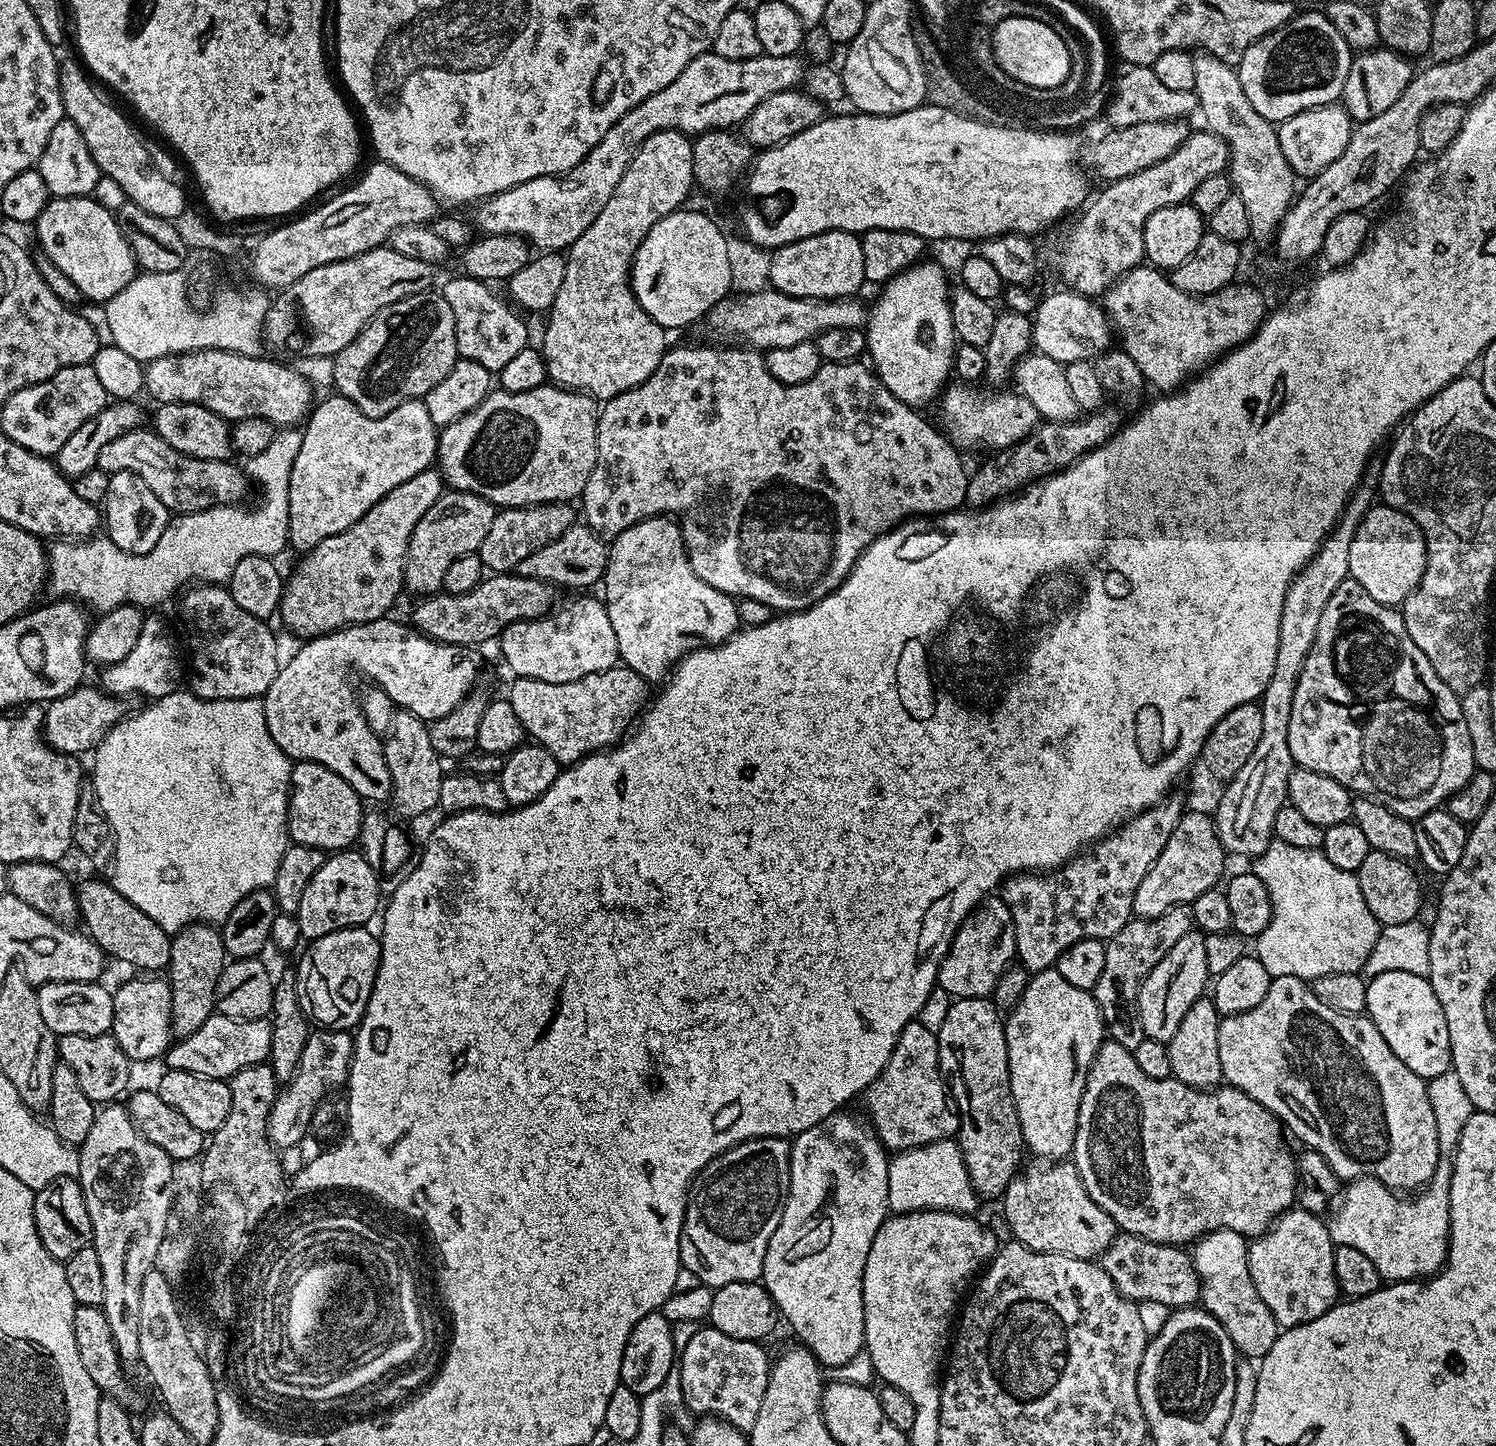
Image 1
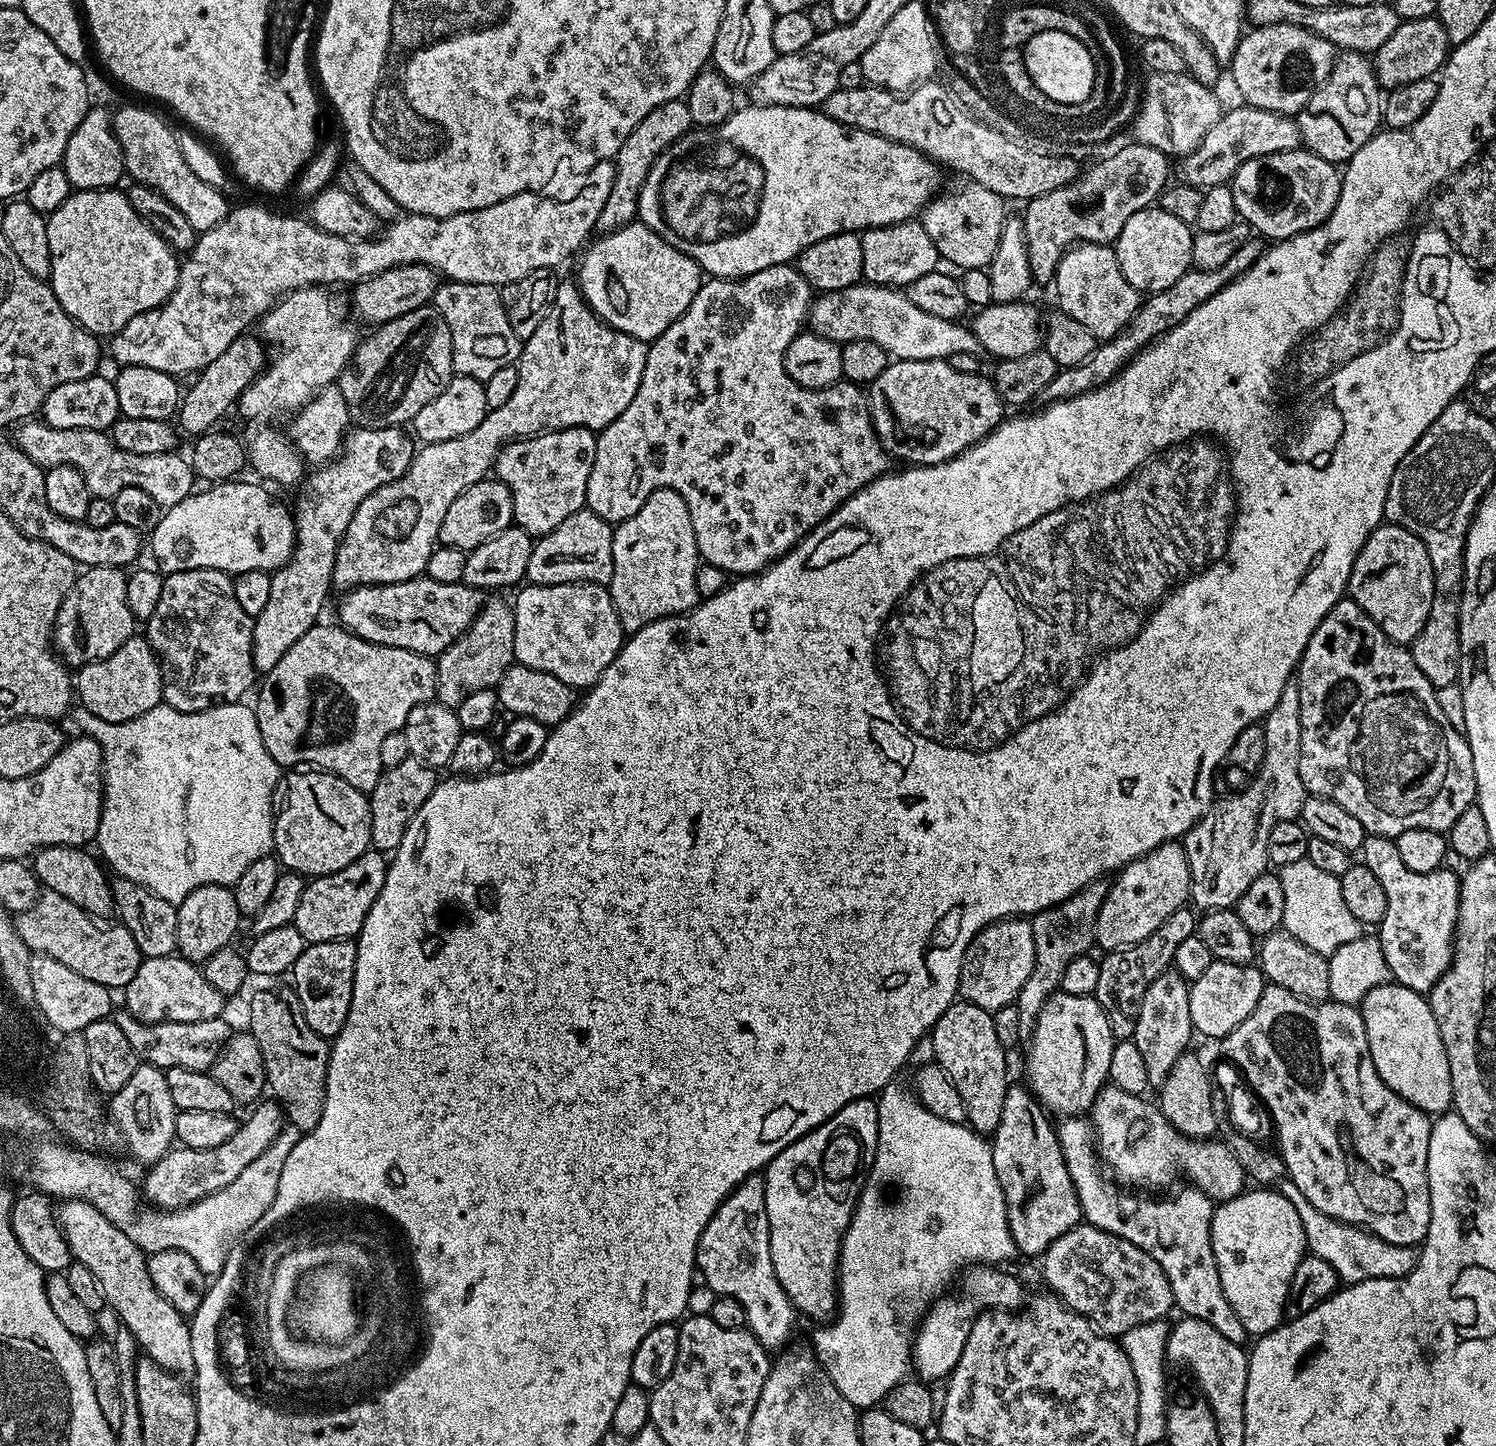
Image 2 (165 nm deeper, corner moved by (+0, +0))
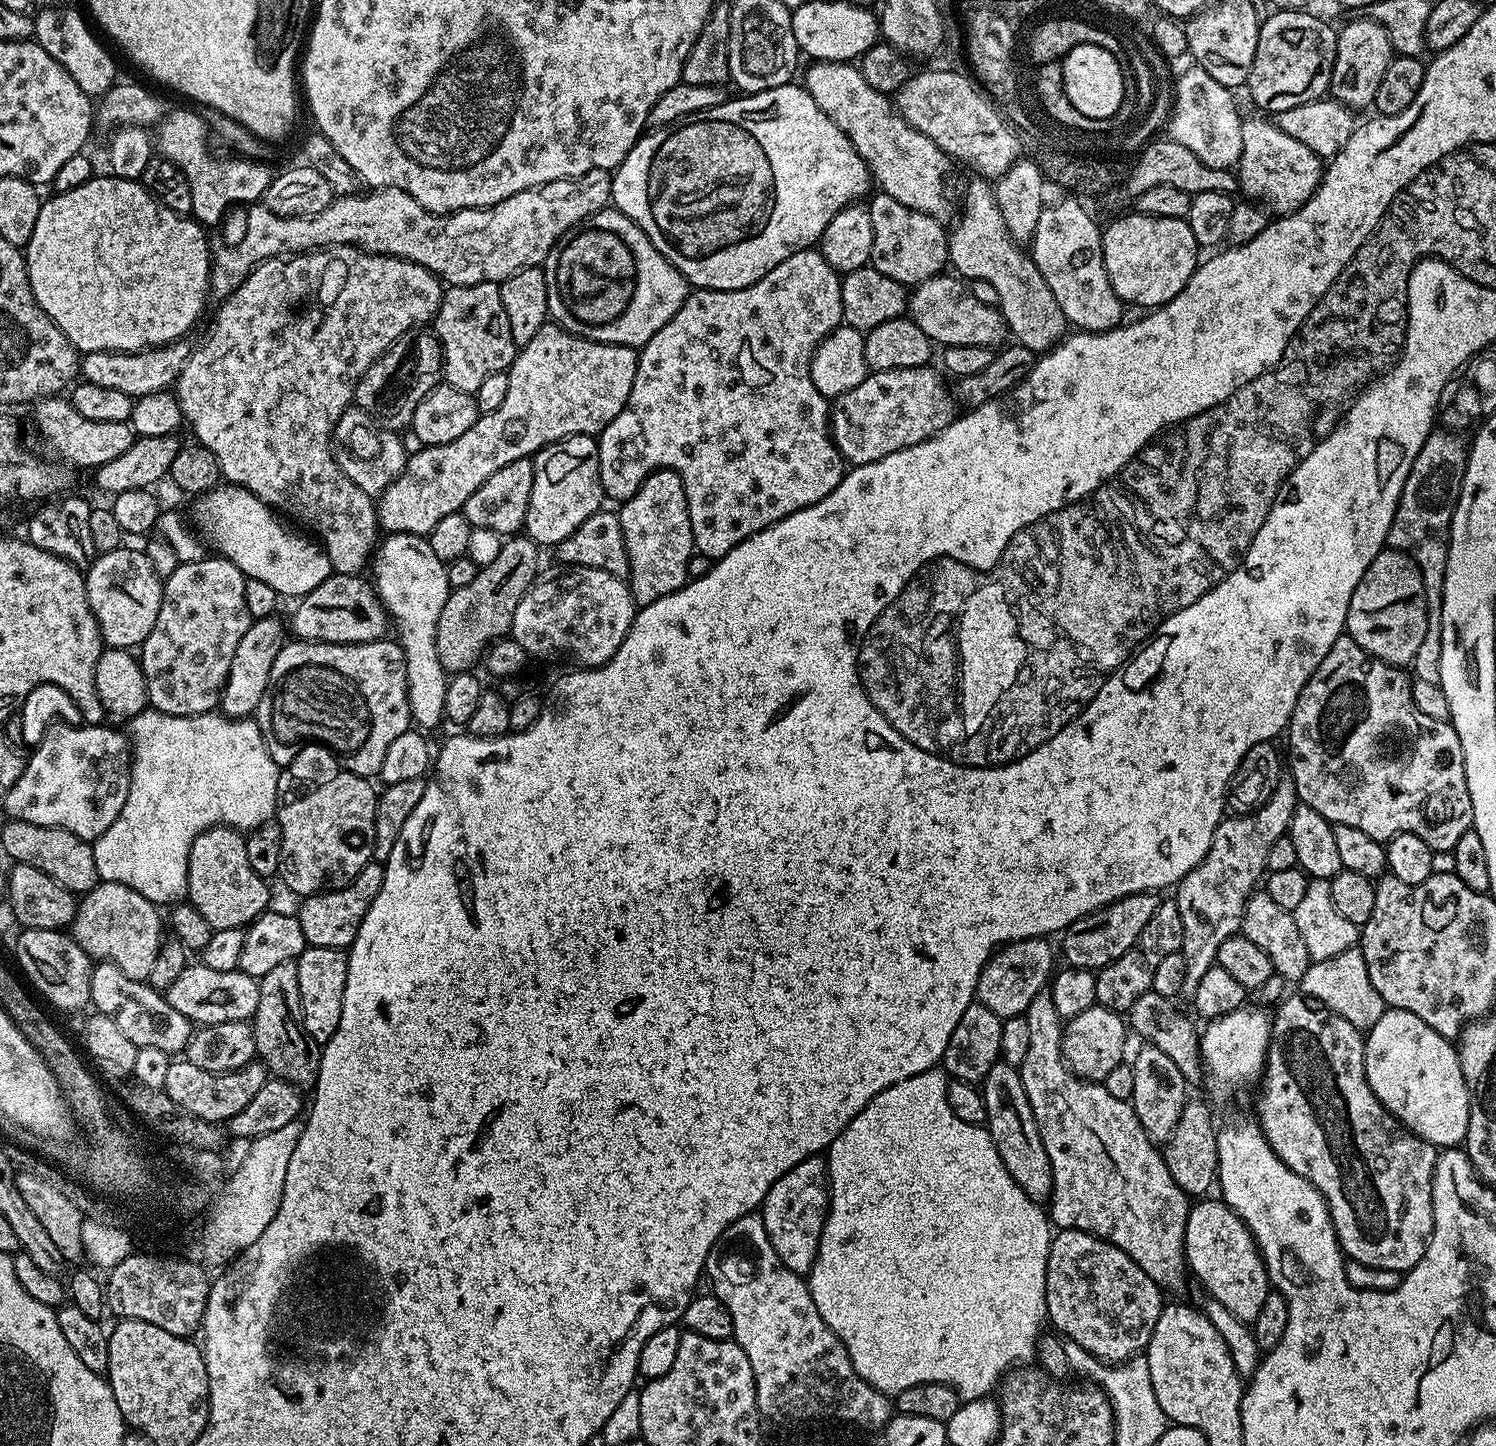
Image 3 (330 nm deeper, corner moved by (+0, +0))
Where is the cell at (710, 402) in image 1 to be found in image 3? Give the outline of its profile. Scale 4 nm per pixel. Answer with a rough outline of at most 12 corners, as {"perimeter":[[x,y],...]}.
{"perimeter":[[811,247],[689,291],[599,433],[626,501],[684,483],[713,558],[846,461],[810,378],[843,321]]}

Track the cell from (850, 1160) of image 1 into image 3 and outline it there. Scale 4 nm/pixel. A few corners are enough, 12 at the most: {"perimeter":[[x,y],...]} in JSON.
{"perimeter":[[819,1155],[766,1194],[766,1234],[784,1265],[807,1274],[828,1217]]}

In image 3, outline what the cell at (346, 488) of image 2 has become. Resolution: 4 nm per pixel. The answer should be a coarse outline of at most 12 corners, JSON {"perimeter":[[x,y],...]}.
{"perimeter":[[275,615],[253,620],[230,661],[219,711],[251,717],[286,643]]}

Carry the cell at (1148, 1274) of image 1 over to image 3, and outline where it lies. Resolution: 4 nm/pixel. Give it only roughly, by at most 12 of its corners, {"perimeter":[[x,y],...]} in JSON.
{"perimeter":[[1061,1229],[1057,1333],[1107,1363],[1147,1349],[1163,1289],[1128,1254]]}

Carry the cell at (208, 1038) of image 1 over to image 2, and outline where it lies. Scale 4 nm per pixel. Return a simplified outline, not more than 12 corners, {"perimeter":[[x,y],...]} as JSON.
{"perimeter":[[115,1013],[134,1054],[155,1068],[208,1072],[227,1019],[147,1024]]}

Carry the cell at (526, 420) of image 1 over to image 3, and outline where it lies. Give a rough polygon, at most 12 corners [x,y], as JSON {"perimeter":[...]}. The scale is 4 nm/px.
{"perimeter":[[568,436],[532,460],[523,531],[558,546],[601,511],[596,436]]}

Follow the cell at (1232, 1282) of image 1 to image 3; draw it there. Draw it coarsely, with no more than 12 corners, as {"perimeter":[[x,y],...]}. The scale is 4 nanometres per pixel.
{"perimeter":[[1051,991],[1020,1077],[1051,1223],[1108,1240],[1164,1290],[1190,1197],[1131,1103],[1072,1073]]}

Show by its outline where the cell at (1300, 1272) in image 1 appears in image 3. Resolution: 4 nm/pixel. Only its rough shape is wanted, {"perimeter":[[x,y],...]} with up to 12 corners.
{"perimeter":[[1223,1199],[1188,1209],[1186,1268],[1251,1325],[1264,1257]]}

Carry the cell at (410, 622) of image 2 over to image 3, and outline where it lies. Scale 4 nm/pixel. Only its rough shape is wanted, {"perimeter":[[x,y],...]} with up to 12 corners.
{"perimeter":[[363,575],[299,597],[290,632],[314,644],[385,639],[390,619]]}

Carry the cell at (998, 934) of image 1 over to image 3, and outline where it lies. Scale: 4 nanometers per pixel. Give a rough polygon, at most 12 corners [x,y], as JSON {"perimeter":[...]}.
{"perimeter":[[1044,938],[1013,940],[980,971],[975,999],[1024,1015],[1053,975]]}

